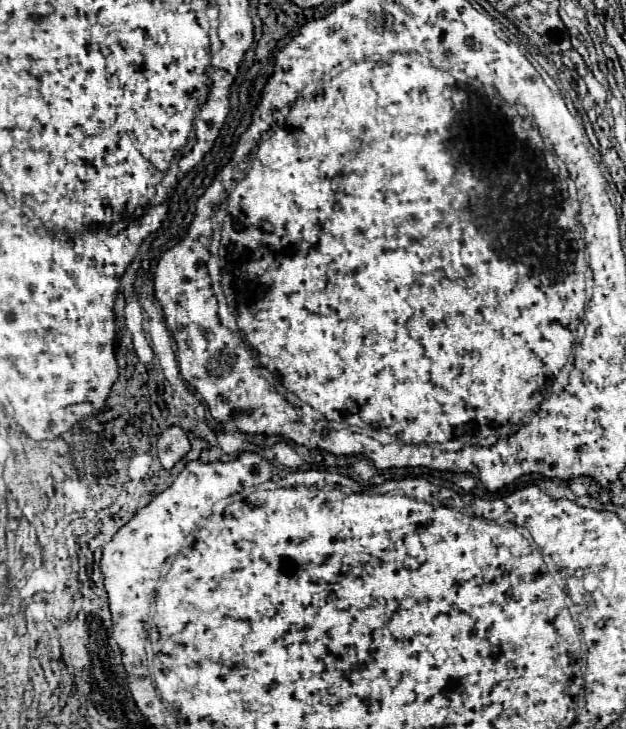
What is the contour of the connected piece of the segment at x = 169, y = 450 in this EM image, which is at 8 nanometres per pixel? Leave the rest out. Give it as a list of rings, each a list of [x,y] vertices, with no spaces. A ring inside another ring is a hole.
[[[179,427],[165,429],[157,439],[157,453],[163,469],[171,469],[177,461],[181,461],[189,453],[189,439]]]

